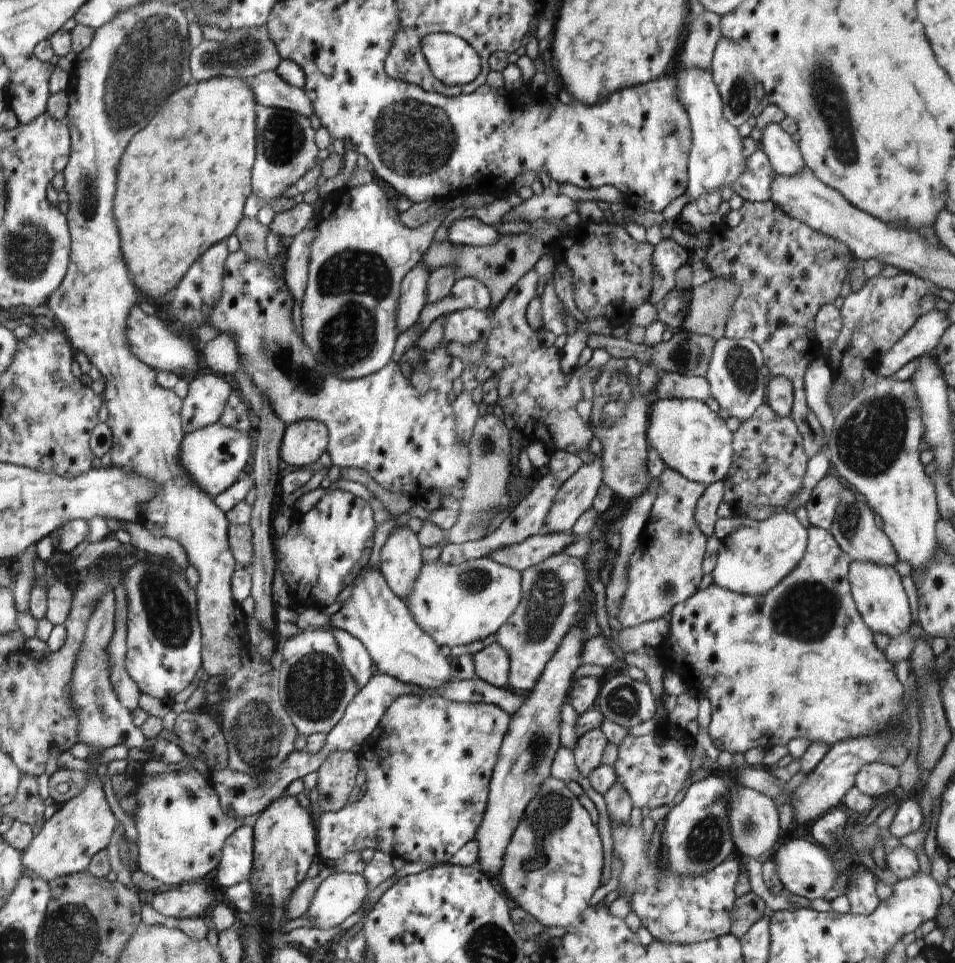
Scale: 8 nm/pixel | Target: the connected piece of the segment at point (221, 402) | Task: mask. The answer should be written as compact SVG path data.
M204 371L189 381L182 414L186 430L191 433L216 423L233 390L232 380L214 372Z

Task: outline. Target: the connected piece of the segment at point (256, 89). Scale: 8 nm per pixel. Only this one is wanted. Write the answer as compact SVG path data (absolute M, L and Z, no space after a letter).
M276 71L261 72L246 81L258 105L296 111L308 118L314 113L312 103L304 89L290 86Z

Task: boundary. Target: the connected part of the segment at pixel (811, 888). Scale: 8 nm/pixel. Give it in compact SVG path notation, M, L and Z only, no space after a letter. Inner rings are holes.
M806 839L789 840L778 848L771 859L776 862L776 874L786 890L790 890L791 894L800 895L802 898L808 898L810 901L815 898L823 898L838 877L838 874L834 872L832 858L827 850Z

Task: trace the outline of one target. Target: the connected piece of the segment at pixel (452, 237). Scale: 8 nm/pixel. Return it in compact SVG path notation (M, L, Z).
M474 217L454 219L447 230L447 240L453 245L488 246L500 236L493 226Z

